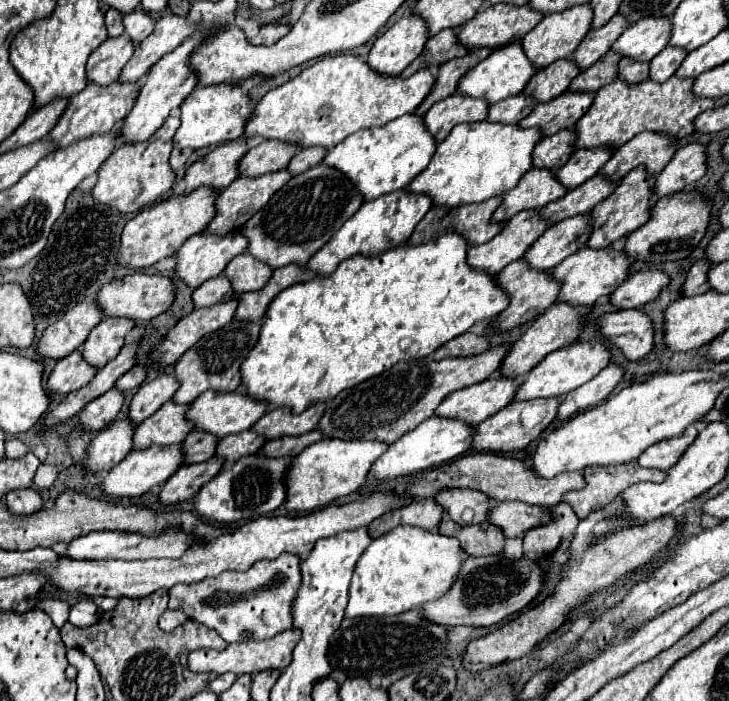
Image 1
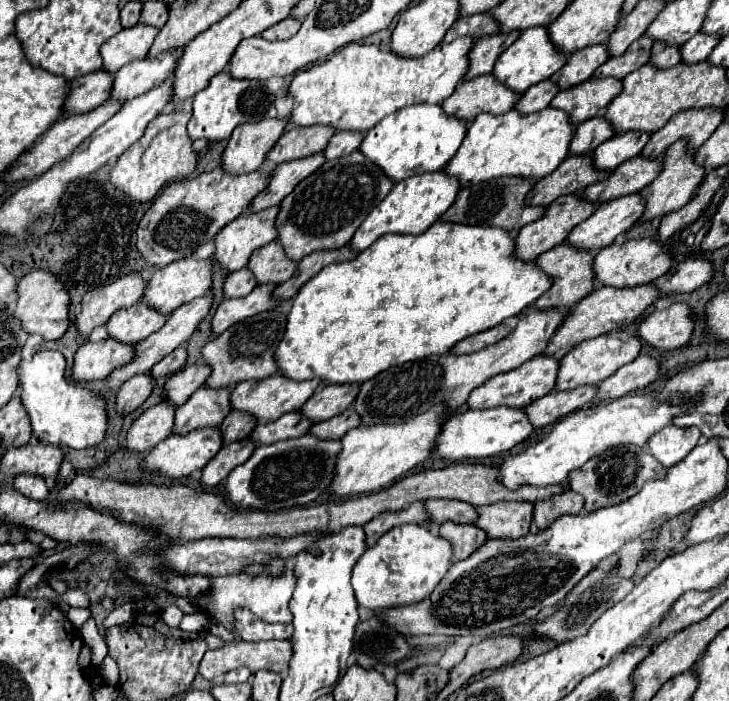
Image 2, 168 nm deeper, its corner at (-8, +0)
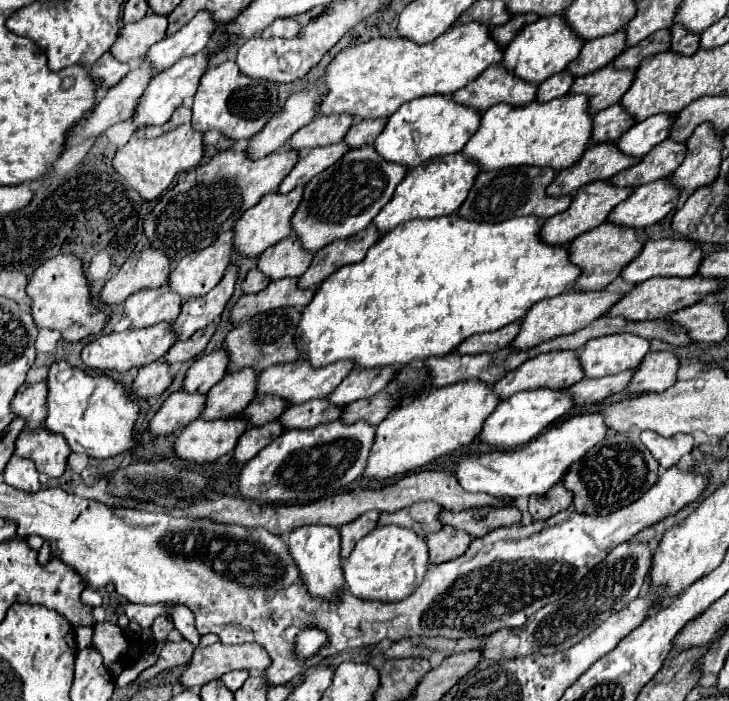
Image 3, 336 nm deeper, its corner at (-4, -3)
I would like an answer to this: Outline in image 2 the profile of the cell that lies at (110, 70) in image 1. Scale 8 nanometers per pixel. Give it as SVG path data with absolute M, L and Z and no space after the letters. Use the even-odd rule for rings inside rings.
M138 23L132 29L122 29L102 45L100 53L104 59L104 69L116 75L116 71L128 65L132 59L142 59L150 51L156 35L158 29L144 23Z

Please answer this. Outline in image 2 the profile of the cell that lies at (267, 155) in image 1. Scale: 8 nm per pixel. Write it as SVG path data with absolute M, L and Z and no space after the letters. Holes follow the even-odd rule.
M292 127L280 137L276 147L268 153L268 161L280 165L284 161L302 159L320 153L324 151L328 139L334 133L336 131L328 131L328 127Z

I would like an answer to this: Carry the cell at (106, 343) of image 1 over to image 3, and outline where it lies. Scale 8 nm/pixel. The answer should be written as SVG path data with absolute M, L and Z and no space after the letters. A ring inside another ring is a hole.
M164 284L156 290L142 290L140 294L132 294L132 298L124 302L124 316L130 318L130 328L174 322L180 314L180 304L182 300L176 298L176 294L172 294Z

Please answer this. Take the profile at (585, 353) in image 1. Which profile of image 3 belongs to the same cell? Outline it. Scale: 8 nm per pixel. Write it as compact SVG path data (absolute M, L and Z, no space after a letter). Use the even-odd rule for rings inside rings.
M612 334L586 342L578 352L578 360L584 378L600 378L636 368L648 350L650 342L642 336Z

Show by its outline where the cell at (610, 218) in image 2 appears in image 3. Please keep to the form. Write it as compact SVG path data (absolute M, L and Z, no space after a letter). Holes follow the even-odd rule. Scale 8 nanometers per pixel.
M652 182L636 188L630 198L620 202L610 214L606 222L626 228L646 228L660 222L678 202L680 194L666 182Z

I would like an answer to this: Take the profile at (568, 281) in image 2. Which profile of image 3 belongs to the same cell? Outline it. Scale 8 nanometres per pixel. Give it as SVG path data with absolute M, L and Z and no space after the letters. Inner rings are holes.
M604 222L602 226L580 234L568 246L570 262L580 268L580 276L574 282L574 290L578 290L578 292L598 292L598 290L606 288L612 280L618 278L622 266L626 266L626 262L632 260L640 252L640 246L642 246L642 242L636 238L636 230L618 228L610 222Z

